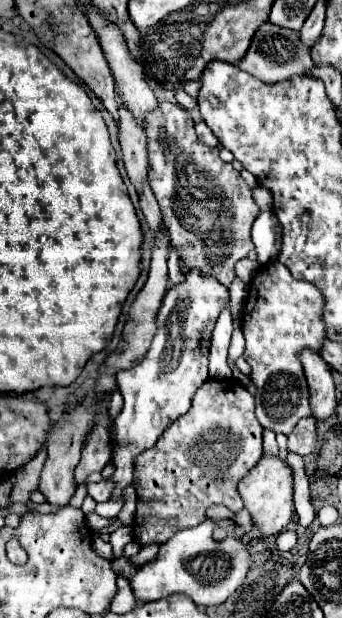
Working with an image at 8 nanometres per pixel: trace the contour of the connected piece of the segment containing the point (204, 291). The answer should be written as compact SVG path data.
M179 265L181 273L185 275L185 281L177 283L175 289L167 291L167 297L163 299L163 305L159 309L157 315L157 333L153 337L153 343L149 347L149 351L145 353L143 361L139 365L135 365L129 371L121 371L117 375L117 385L119 385L119 393L123 395L123 411L117 415L117 419L113 421L113 429L115 429L115 449L113 449L113 463L115 463L115 475L113 481L115 485L119 485L119 489L115 489L111 499L119 499L123 489L127 485L131 485L133 481L133 459L143 451L155 445L155 441L161 437L161 433L181 415L185 415L191 409L191 399L195 395L195 391L209 379L209 347L211 347L211 331L215 327L215 321L219 317L219 313L229 305L229 291L227 287L219 285L219 281L215 281L213 277L203 277L203 273L199 273L199 269L187 269L185 265Z

